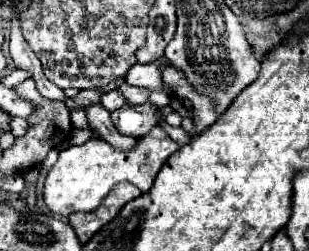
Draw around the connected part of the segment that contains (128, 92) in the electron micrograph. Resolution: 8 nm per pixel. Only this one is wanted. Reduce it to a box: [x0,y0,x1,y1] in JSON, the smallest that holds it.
[119,83,149,105]

